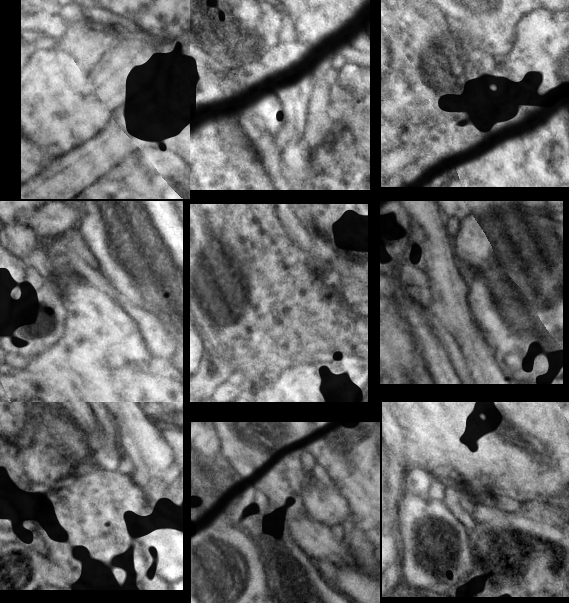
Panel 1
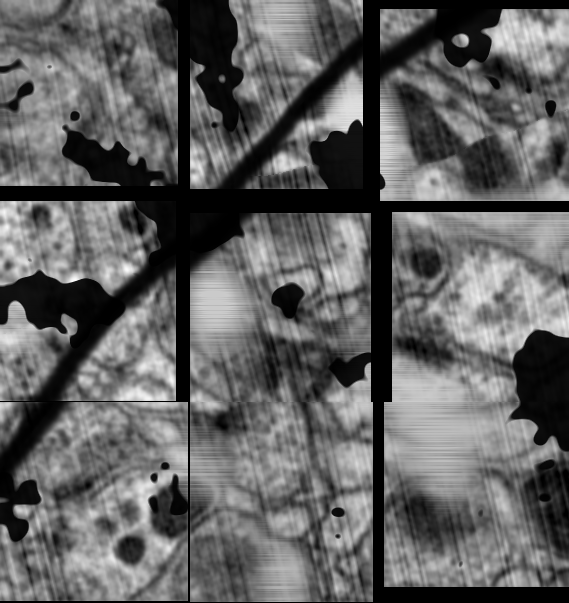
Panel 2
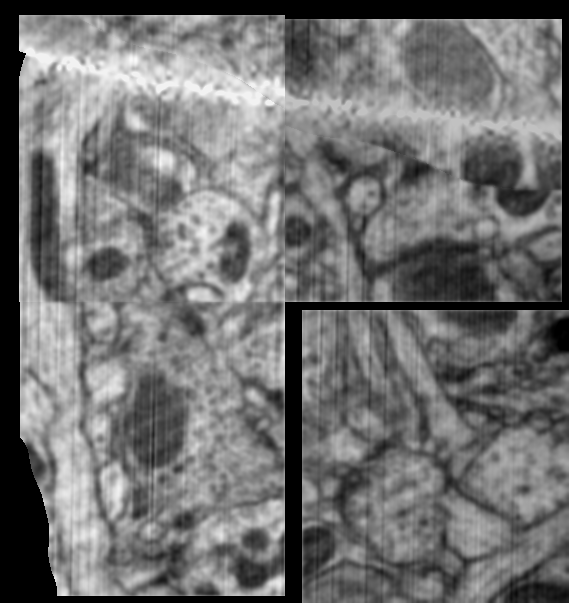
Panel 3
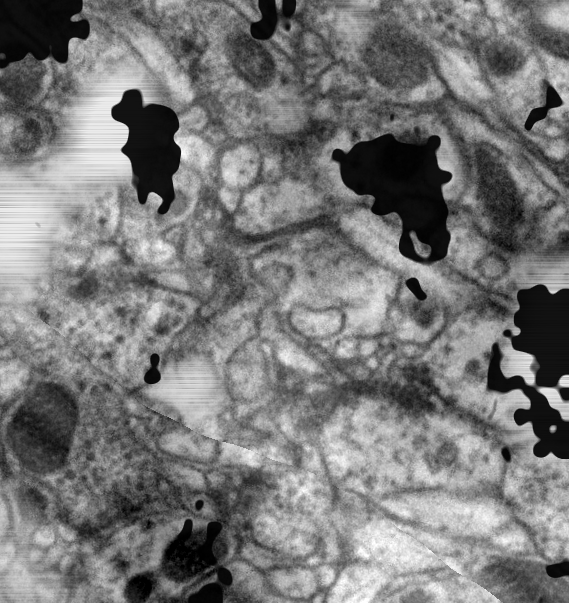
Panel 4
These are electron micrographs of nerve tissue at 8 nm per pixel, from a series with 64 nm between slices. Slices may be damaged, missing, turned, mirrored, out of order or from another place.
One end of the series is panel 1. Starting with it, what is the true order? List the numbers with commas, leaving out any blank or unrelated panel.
1, 3, 2, 4

